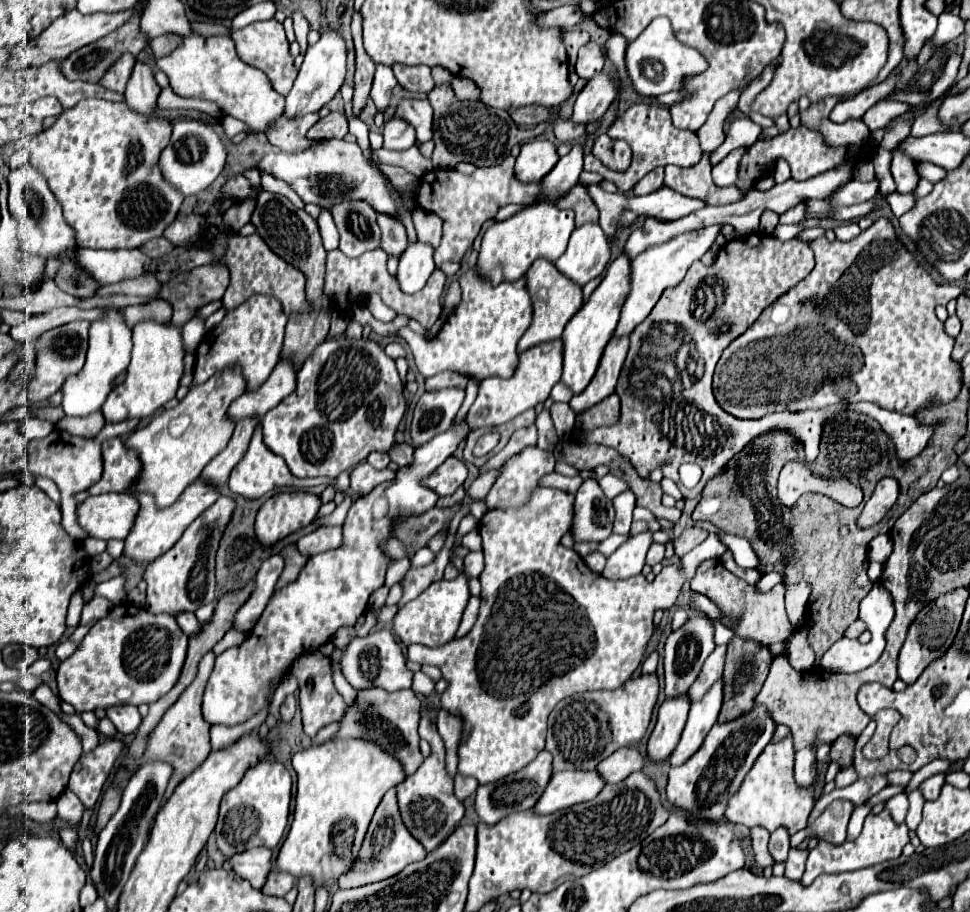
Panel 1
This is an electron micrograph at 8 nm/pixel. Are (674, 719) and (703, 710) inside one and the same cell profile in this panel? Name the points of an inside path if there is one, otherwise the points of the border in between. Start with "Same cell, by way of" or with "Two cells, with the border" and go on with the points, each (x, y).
Two cells, with the border (668, 760), (680, 742), (691, 703)

